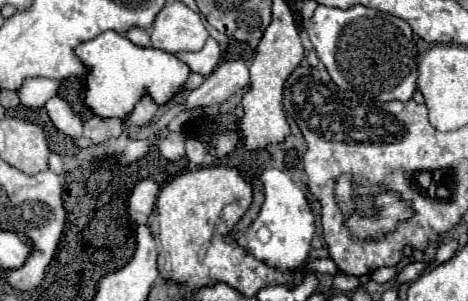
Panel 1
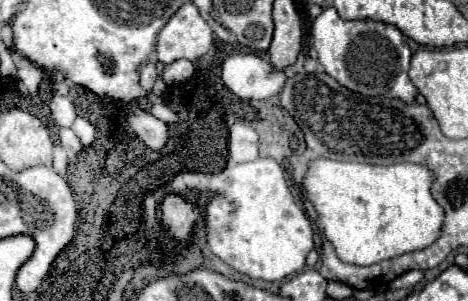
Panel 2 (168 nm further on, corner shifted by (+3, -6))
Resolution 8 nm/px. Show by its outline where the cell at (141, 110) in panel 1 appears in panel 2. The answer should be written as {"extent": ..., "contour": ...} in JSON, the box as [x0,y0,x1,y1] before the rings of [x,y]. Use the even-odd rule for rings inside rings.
{"extent":[141,58,157,90],"contour":[[[151,58],[143,68],[141,68],[141,84],[145,90],[151,90],[153,84],[155,84],[155,78],[157,78],[157,64],[155,60]]]}

